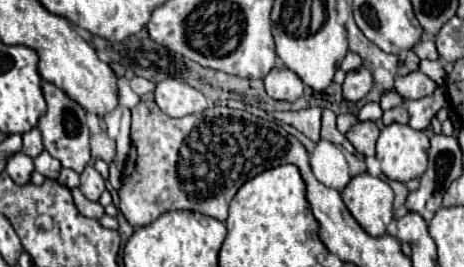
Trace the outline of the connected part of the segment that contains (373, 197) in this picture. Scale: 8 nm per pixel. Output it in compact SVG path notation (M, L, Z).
M360 173L352 177L340 195L352 217L368 235L380 237L386 233L386 225L394 217L394 193L386 181L368 173Z

